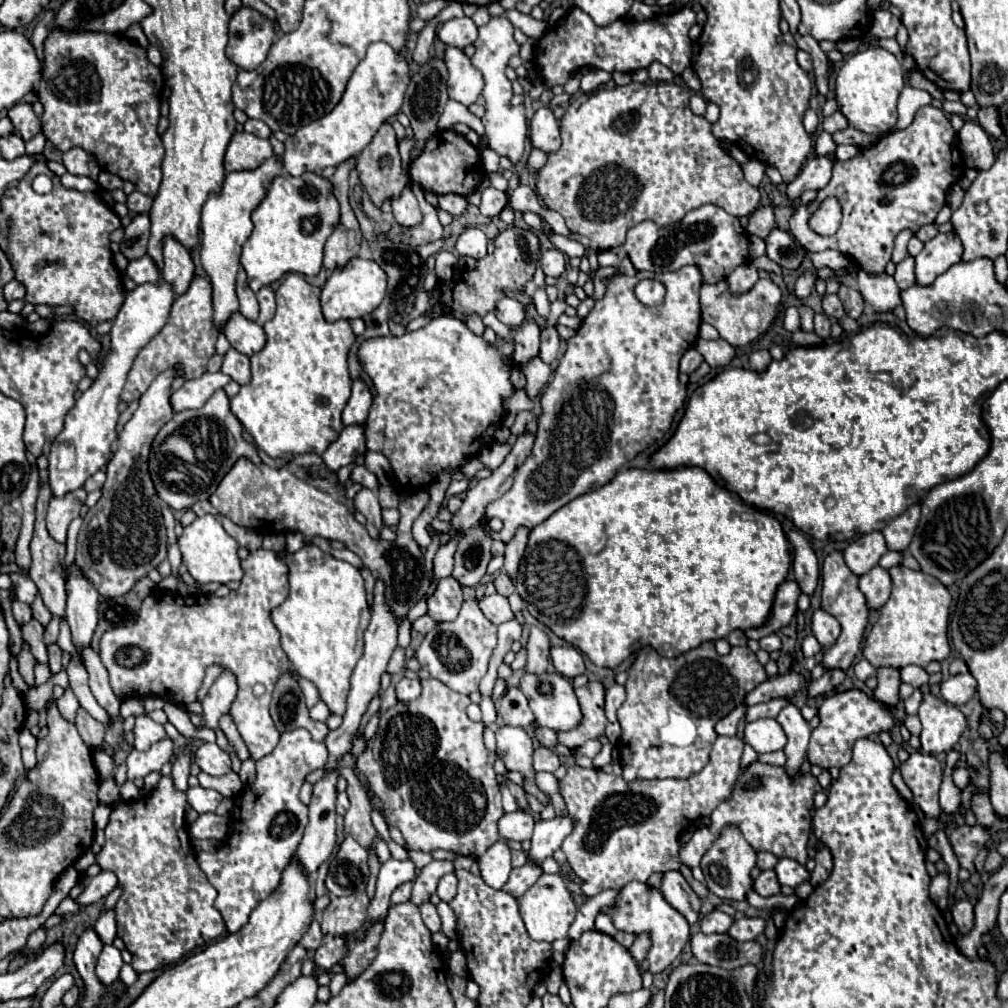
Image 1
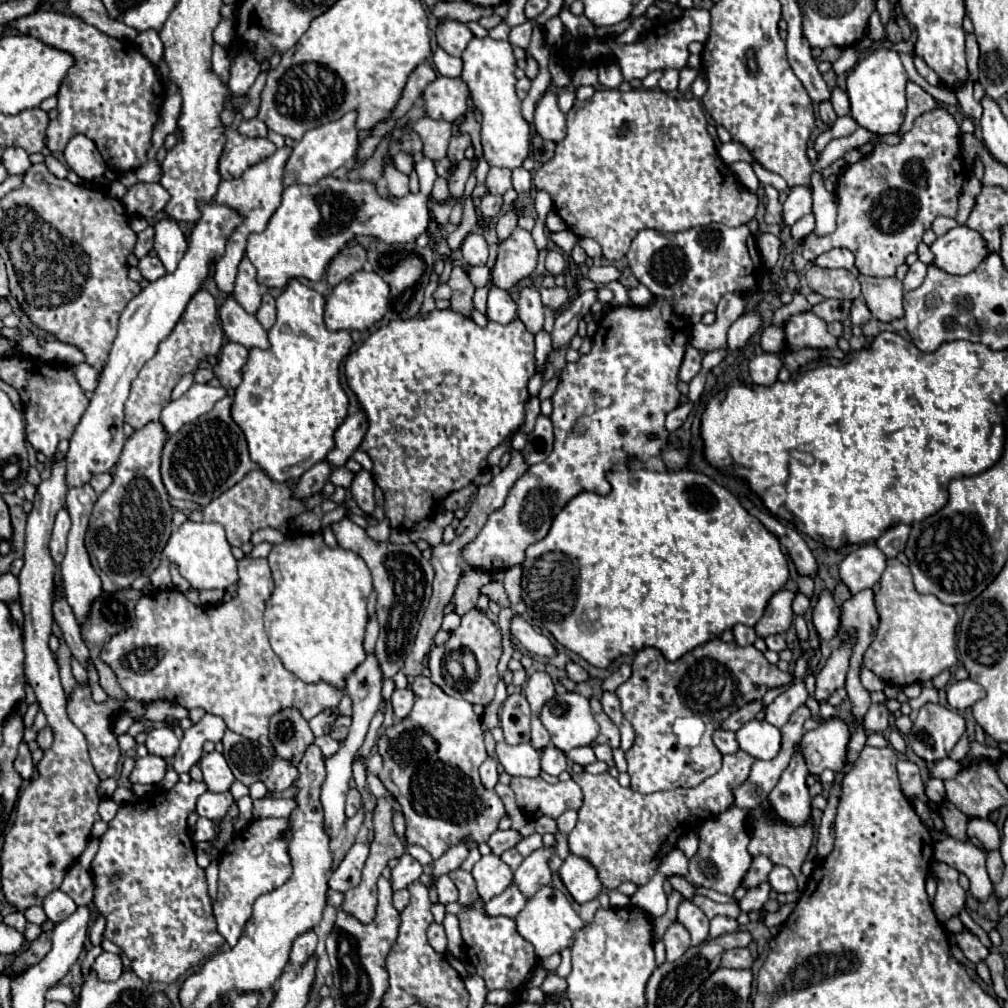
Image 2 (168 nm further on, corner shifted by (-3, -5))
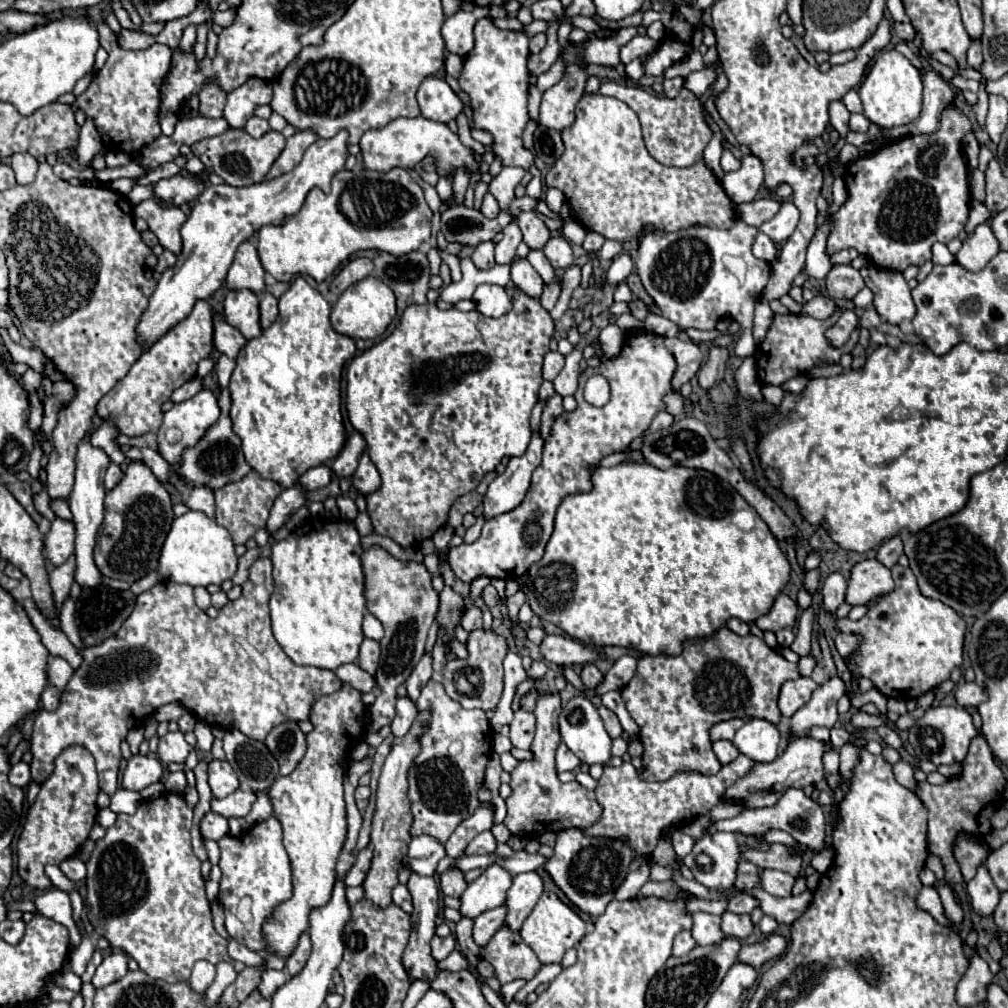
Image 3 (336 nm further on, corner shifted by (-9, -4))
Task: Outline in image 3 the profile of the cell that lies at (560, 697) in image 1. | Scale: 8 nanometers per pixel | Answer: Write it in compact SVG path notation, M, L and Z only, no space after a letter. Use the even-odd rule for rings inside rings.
M576 695L562 705L560 735L582 763L608 763L612 739L606 733L596 707L584 695Z

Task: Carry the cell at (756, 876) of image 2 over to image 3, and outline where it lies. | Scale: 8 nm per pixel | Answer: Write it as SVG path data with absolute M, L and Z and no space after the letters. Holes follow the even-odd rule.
M740 861L736 875L738 875L736 877L738 891L752 891L754 887L760 885L760 869L750 861Z

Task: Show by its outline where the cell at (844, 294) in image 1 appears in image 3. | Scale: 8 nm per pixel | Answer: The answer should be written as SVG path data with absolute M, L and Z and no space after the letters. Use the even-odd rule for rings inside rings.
M868 307L864 309L864 313L860 315L860 327L866 327L866 329L872 329L872 327L878 327L882 323L880 315L876 313L874 307Z

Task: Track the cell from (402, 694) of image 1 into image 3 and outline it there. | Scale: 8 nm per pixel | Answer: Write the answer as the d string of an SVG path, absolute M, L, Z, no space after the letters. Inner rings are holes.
M398 697L396 699L396 717L390 725L394 737L404 737L410 731L416 715L418 715L418 711L416 711L412 699L410 697Z

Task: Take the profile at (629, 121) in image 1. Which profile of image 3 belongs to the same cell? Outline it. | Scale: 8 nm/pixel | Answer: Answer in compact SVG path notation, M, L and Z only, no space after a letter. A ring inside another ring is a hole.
M598 93L584 95L576 105L576 121L562 131L564 153L546 175L546 185L556 187L566 195L566 205L576 223L586 231L596 231L604 239L620 241L626 253L640 245L640 235L648 225L660 231L678 231L688 227L718 227L728 229L734 225L738 211L726 195L720 179L698 161L694 167L666 167L660 165L644 147L638 115L622 101Z

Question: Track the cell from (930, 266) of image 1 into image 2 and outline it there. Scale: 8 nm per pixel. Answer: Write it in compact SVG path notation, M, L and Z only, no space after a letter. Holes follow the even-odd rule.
M956 226L930 248L936 256L934 264L948 274L970 274L990 254L984 238L968 226Z

